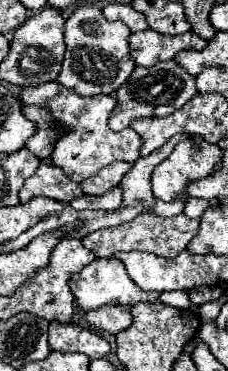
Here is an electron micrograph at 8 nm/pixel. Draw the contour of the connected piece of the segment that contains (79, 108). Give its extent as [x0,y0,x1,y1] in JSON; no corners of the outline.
[21,82,141,182]

